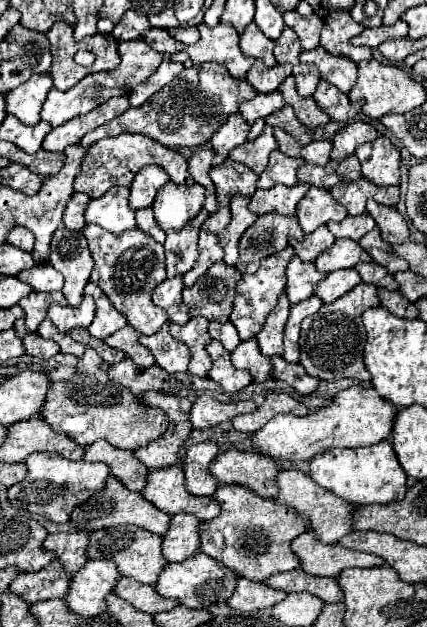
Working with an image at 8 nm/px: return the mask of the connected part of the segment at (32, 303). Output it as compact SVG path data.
M32 291L28 297L24 297L20 301L20 307L26 311L26 329L28 331L36 331L36 327L46 317L46 311L52 303L68 305L62 291L56 291L56 293L36 293L36 291Z

